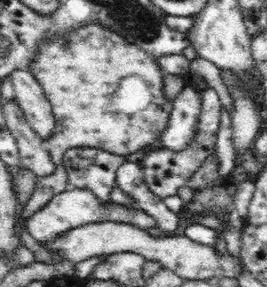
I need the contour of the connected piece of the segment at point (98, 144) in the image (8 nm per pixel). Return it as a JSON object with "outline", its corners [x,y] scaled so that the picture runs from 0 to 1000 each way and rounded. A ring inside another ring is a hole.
{"outline":[[[341,73],[146,143],[105,244],[199,362],[213,432],[172,505],[191,557],[213,578],[199,606],[142,620],[131,662],[75,746],[64,819],[82,850],[124,878],[127,909],[191,920],[191,878],[116,822],[97,798],[97,767],[202,683],[258,659],[255,606],[228,571],[243,530],[262,516],[371,516],[438,544],[476,544],[536,523],[603,481],[652,373],[618,331],[614,258],[584,206],[371,73]]]}

